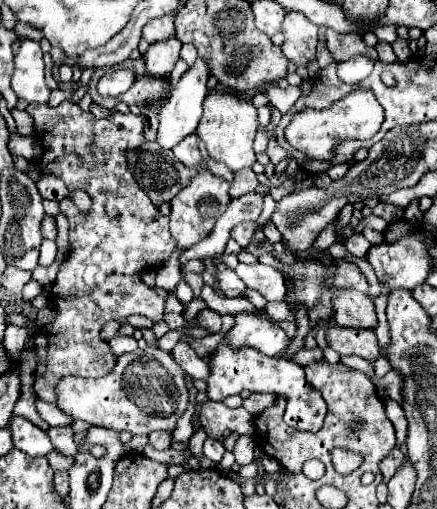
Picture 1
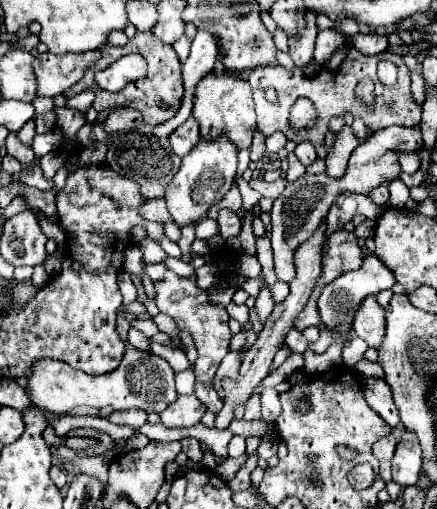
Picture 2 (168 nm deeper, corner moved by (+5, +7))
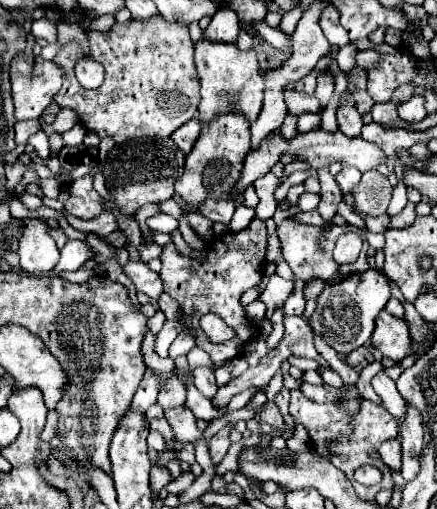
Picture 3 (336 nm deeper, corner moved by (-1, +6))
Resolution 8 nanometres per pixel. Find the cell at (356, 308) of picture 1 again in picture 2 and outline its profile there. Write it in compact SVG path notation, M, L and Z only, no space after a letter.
M367 297L359 307L353 321L353 333L373 349L381 347L385 337L385 309L379 307L375 297Z

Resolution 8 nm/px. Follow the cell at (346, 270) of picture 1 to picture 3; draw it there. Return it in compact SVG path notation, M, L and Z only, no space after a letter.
M285 218L285 220L279 224L279 228L277 228L277 236L279 236L281 248L283 248L283 258L285 258L285 262L289 264L289 268L293 270L293 274L295 274L297 278L301 278L301 280L307 280L307 278L323 278L323 280L331 280L337 272L343 274L343 276L347 276L347 274L363 272L363 270L369 268L365 254L361 254L361 256L359 256L355 262L351 262L351 264L337 264L335 258L333 258L333 246L335 246L335 240L337 240L341 234L345 234L345 232L357 232L357 234L361 234L359 228L349 226L349 224L345 224L345 226L335 226L335 224L329 226L329 228L325 230L325 238L323 238L323 242L321 242L321 248L317 250L317 238L319 238L319 232L321 232L321 228L317 228L317 226L295 224L295 222L291 222L289 218Z

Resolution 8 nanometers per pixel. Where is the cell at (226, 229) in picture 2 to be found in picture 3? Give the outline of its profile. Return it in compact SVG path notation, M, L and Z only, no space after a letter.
M223 198L223 200L207 200L207 206L203 206L203 216L207 216L211 222L215 224L223 224L227 226L231 222L231 216L235 212L235 204L231 198Z

